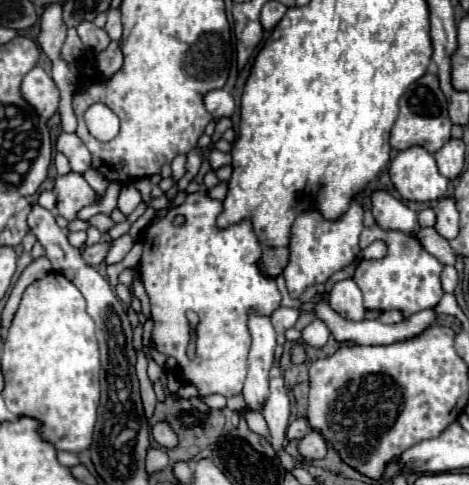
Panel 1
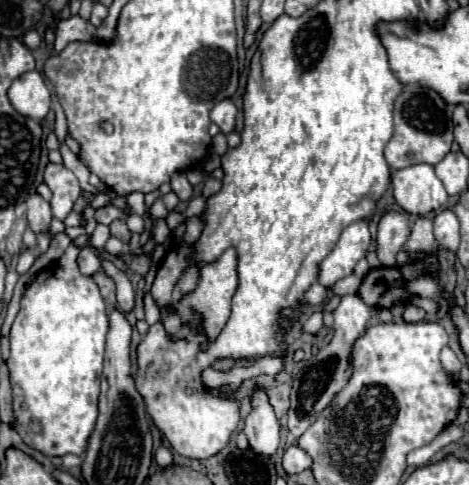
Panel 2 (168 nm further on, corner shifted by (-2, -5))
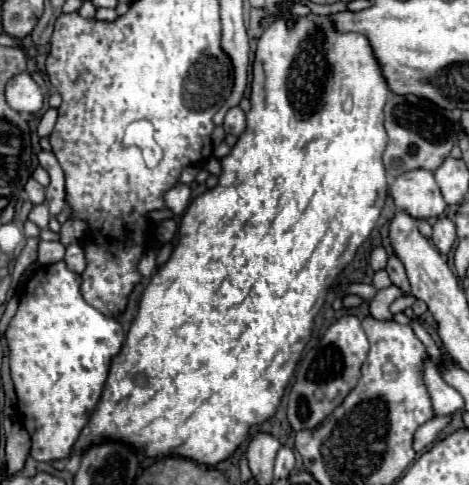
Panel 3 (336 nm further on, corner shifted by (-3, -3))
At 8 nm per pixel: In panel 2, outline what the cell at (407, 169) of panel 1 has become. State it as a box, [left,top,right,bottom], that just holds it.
[391,164,449,216]

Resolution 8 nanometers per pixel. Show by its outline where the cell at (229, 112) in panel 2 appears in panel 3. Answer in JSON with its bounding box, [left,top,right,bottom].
[224,106,246,136]

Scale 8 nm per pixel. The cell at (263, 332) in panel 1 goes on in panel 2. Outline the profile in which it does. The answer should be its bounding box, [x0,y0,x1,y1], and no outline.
[243,390,279,456]

